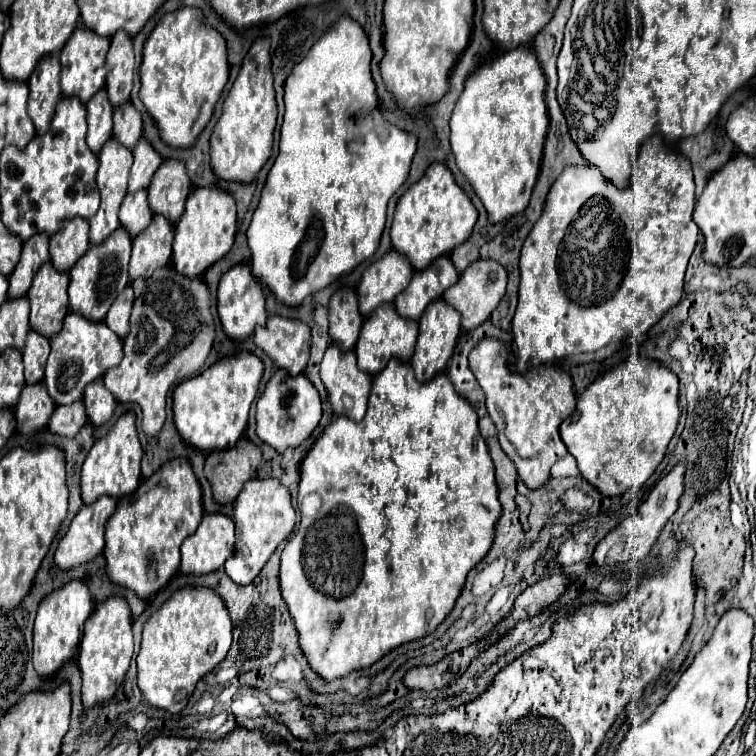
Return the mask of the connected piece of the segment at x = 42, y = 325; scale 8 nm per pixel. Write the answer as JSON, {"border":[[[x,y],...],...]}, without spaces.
{"border":[[[51,262],[39,268],[33,284],[27,292],[27,300],[31,304],[31,328],[45,338],[55,336],[63,318],[69,312],[67,306],[67,272],[59,272],[51,266]]]}

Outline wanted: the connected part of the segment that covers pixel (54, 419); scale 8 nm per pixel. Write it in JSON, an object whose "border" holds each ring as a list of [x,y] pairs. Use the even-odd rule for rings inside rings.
{"border":[[[79,400],[69,406],[57,406],[49,420],[49,430],[57,436],[73,438],[85,424],[87,424],[87,414],[83,402]]]}

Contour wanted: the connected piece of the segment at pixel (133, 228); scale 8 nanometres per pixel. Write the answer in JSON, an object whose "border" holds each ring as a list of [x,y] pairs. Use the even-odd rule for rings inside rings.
{"border":[[[139,190],[139,194],[125,196],[119,210],[119,220],[121,220],[121,226],[131,234],[131,238],[135,238],[139,232],[143,232],[151,224],[153,214],[147,206],[145,190]]]}

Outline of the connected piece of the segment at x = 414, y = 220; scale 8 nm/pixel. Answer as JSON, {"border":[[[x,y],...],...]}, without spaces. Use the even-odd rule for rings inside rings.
{"border":[[[431,164],[423,178],[415,182],[397,202],[391,242],[415,270],[425,270],[439,254],[449,254],[455,246],[463,244],[477,222],[477,210],[469,196],[457,186],[451,170],[445,164]]]}

